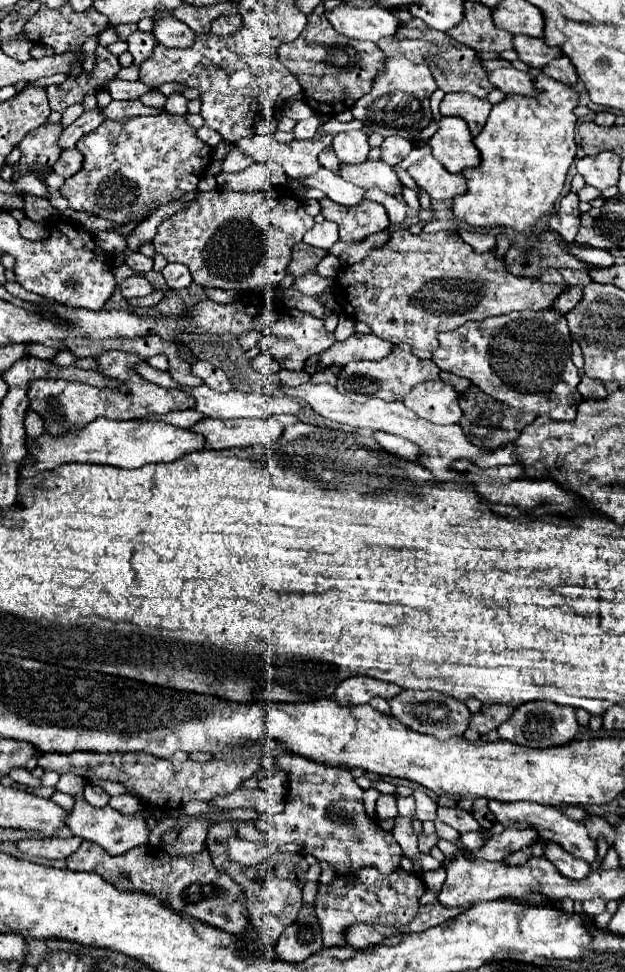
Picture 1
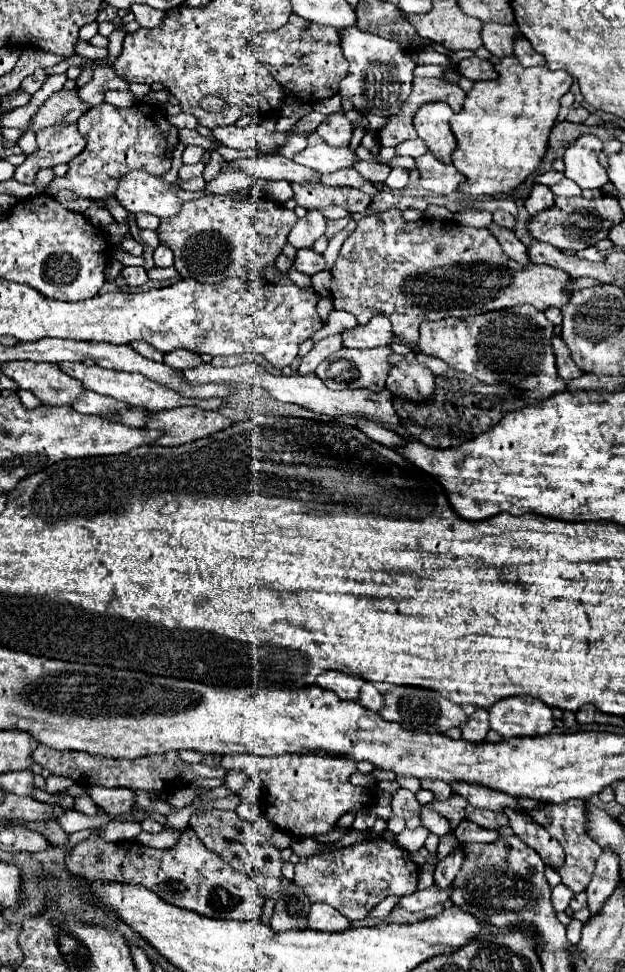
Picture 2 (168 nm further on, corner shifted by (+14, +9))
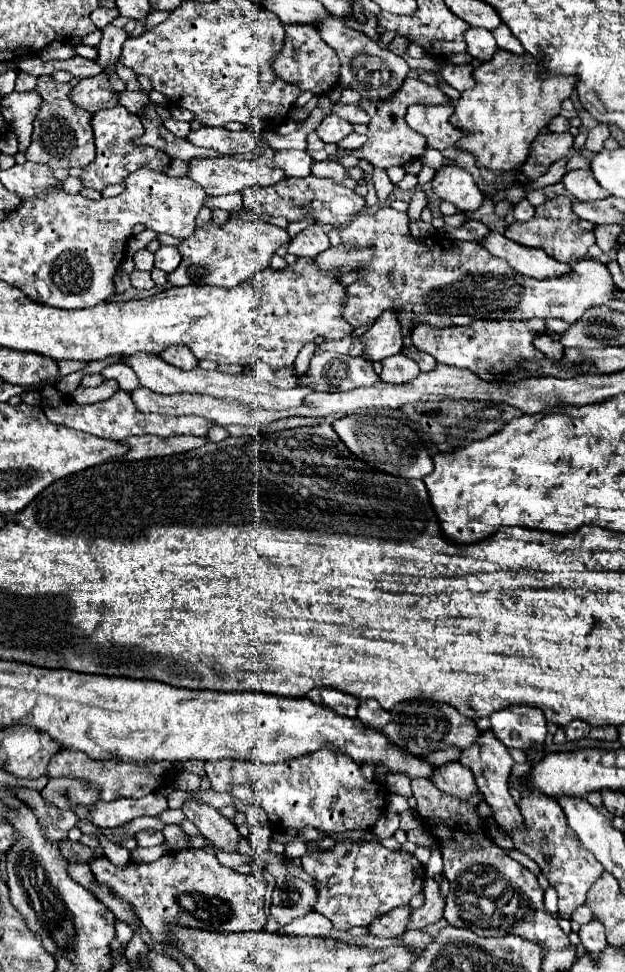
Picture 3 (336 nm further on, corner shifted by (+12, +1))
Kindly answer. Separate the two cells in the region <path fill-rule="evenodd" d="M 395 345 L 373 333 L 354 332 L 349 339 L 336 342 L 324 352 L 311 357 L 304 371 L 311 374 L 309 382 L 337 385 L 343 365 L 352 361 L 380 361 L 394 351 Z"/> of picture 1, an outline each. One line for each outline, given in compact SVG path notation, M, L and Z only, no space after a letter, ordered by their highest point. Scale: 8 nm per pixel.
M354 332L349 339L336 342L324 352L311 357L305 364L306 373L316 373L332 363L346 365L352 361L380 361L394 351L395 345L373 333Z
M332 363L331 366L326 368L322 368L320 371L316 371L316 373L311 374L311 378L309 382L315 384L330 384L332 386L337 385L337 378L342 369L342 365L340 363Z

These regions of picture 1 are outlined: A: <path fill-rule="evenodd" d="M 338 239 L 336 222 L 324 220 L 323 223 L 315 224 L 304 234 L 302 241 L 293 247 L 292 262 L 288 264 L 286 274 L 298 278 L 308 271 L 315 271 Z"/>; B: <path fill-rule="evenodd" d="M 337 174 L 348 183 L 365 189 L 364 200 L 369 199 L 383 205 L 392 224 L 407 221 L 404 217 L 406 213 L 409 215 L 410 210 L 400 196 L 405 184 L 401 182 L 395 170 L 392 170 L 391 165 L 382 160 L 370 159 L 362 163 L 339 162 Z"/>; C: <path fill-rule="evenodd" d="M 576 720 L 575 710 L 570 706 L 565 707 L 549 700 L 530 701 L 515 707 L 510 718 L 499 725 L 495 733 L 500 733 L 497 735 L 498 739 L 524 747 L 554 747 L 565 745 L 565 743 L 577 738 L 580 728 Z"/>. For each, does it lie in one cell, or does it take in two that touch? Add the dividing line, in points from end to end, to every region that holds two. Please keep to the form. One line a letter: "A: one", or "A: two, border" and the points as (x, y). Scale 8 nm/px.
A: two, border (301, 241), (314, 247), (322, 248), (326, 252)
B: two, border (365, 190), (376, 188), (385, 193), (399, 195)
C: one

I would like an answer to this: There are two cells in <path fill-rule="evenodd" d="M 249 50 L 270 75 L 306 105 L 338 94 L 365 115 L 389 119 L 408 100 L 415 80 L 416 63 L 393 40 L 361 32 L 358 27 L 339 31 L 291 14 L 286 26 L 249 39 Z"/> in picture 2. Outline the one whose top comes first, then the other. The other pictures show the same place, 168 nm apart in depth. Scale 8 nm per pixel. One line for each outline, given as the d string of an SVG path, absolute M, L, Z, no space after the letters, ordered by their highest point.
M293 13L286 26L261 32L249 39L249 50L264 64L270 75L302 104L316 104L338 94L341 80L348 75L349 63L344 58L341 31L333 26L308 22Z
M358 27L341 30L341 45L349 63L348 75L339 84L342 99L349 100L354 109L365 115L389 119L398 114L410 96L417 69L409 52L393 40L361 32Z

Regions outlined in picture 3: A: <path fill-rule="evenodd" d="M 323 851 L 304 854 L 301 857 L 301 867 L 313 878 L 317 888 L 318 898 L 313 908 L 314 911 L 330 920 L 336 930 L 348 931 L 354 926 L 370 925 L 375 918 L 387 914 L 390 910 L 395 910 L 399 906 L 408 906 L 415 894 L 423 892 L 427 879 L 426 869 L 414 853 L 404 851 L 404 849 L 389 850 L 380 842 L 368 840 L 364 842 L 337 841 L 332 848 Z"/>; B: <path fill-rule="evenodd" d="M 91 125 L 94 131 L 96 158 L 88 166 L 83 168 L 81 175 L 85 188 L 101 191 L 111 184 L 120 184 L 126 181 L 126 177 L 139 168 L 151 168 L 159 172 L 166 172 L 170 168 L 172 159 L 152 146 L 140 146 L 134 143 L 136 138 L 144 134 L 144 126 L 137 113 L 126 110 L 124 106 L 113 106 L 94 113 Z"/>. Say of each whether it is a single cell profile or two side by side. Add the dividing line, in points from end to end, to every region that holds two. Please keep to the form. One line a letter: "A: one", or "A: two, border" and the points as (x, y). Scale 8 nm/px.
A: one
B: one

